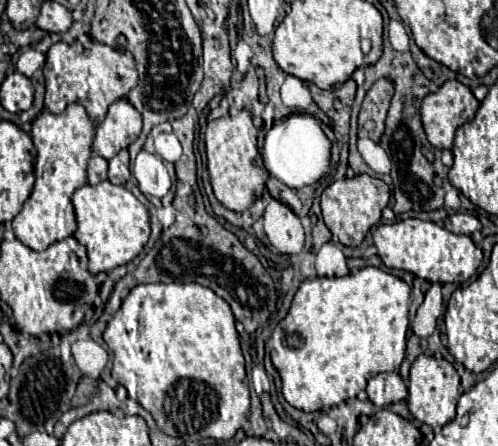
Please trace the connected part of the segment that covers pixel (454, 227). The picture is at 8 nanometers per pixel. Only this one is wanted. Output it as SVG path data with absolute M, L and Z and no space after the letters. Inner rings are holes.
M455 212L455 214L451 214L449 218L443 220L443 226L449 232L453 232L453 234L467 234L467 236L471 236L477 230L481 230L479 220L475 216L471 216L471 214L467 214L467 212Z

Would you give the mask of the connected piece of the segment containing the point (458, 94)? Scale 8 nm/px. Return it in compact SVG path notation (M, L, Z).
M449 80L437 92L427 94L423 104L421 104L421 122L423 122L429 144L439 148L439 150L451 150L455 130L459 126L463 126L465 122L473 120L477 108L479 108L479 102L473 96L473 92L467 86L463 86L461 82L457 82L457 80Z

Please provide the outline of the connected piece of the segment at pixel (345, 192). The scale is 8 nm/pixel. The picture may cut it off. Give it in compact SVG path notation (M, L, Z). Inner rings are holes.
M359 174L355 178L343 178L327 186L321 194L321 210L325 226L331 230L333 238L343 246L357 248L369 228L379 222L381 210L389 204L389 188L381 178L371 178L367 174Z

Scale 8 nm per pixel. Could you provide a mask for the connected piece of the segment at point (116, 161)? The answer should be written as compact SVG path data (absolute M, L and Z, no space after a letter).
M121 150L115 158L109 160L109 182L125 184L129 180L129 152Z

